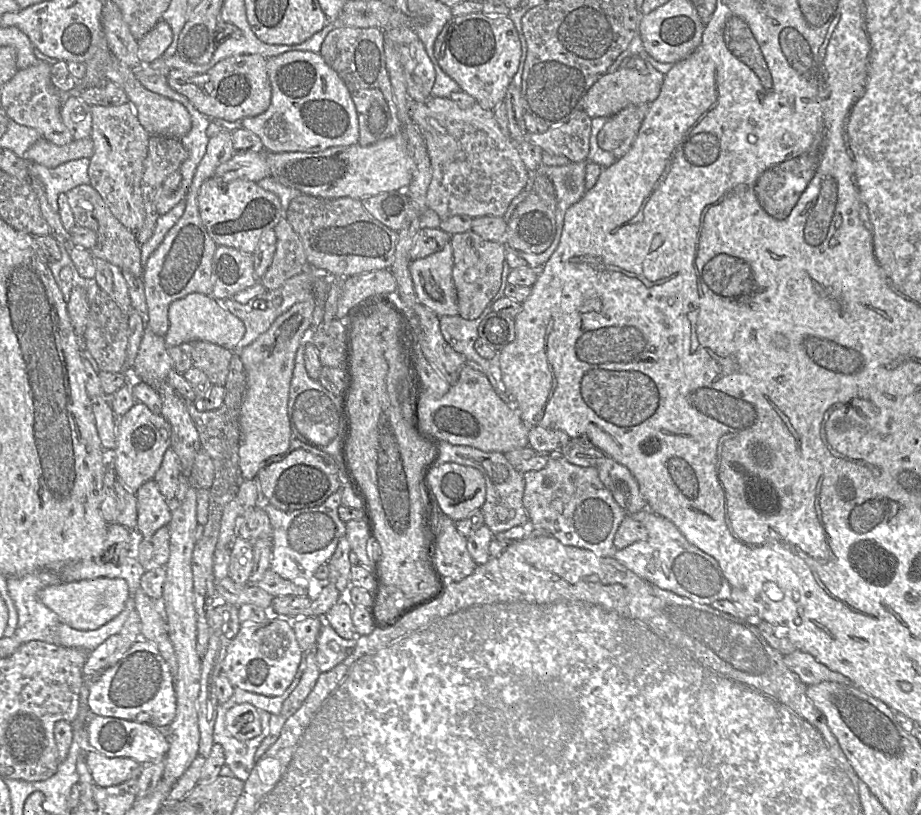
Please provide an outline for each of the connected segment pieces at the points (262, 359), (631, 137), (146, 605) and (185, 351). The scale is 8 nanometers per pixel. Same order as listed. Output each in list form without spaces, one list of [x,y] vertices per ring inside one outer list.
[[[314,299],[291,306],[271,326],[237,354],[246,373],[246,393],[239,415],[239,466],[245,480],[256,478],[262,463],[285,452],[293,436],[287,414],[290,382],[298,348],[313,330]]]
[[[650,103],[629,106],[617,114],[608,117],[605,125],[597,135],[598,146],[602,150],[611,152],[617,159],[623,157],[631,149],[649,108]]]
[[[141,588],[135,592],[134,600],[134,610],[137,611],[141,620],[141,637],[156,645],[170,667],[175,686],[178,662],[172,642],[164,629],[162,601],[151,599]]]
[[[192,341],[167,347],[173,369],[182,374],[190,368],[200,369],[212,385],[224,386],[234,351],[206,341]]]

